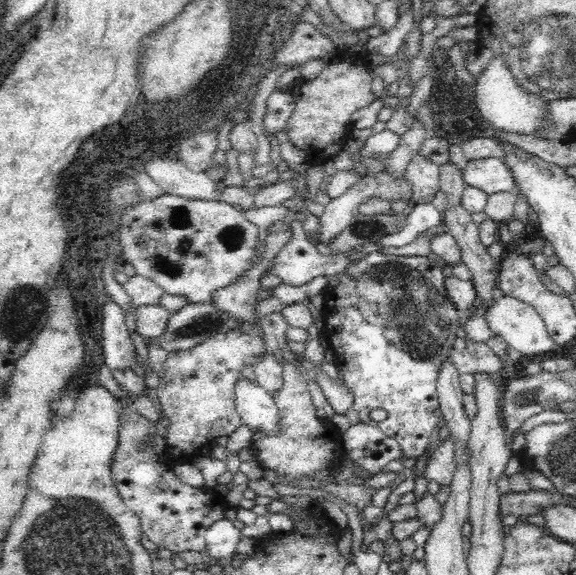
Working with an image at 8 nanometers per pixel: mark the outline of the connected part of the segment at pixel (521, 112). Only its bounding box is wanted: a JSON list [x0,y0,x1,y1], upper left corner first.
[473,55,550,136]

